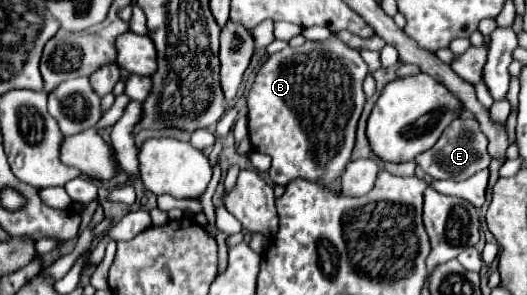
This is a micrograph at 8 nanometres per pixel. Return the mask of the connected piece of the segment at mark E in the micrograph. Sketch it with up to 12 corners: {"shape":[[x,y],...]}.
{"shape":[[456,118],[416,164],[436,180],[488,168],[486,136]]}

